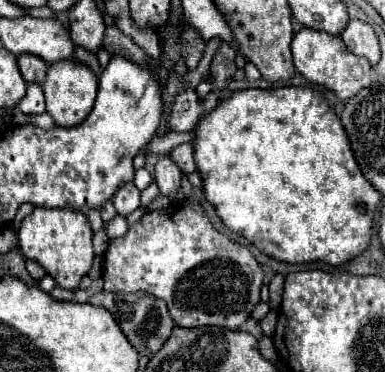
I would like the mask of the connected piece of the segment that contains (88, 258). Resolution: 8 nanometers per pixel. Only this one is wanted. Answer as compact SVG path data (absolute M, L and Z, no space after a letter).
M36 207L24 221L18 231L20 251L26 259L36 261L44 267L44 271L54 277L54 281L62 289L74 291L82 277L88 275L94 261L94 247L92 247L92 229L84 213L70 211L70 209L42 209Z

